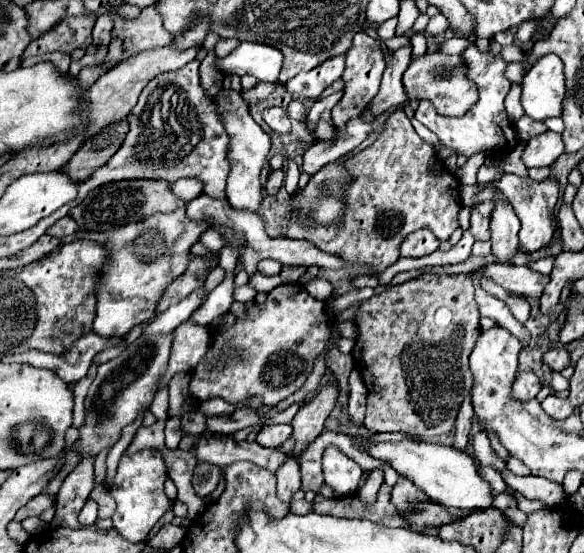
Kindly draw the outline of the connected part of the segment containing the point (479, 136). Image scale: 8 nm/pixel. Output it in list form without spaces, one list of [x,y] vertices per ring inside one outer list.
[[[469,46],[463,52],[463,56],[465,56],[465,62],[467,62],[467,76],[473,82],[477,82],[477,86],[479,86],[479,102],[461,118],[445,118],[445,116],[439,116],[435,112],[431,102],[421,100],[417,110],[415,110],[415,118],[423,126],[427,126],[433,134],[437,134],[441,144],[445,144],[449,148],[455,148],[457,154],[461,154],[461,156],[471,156],[475,152],[489,150],[489,152],[493,152],[491,156],[501,158],[507,152],[511,152],[517,144],[517,134],[511,128],[511,122],[507,120],[505,106],[503,106],[503,100],[505,100],[505,96],[509,92],[509,86],[511,86],[511,82],[505,78],[507,62],[501,58],[501,54],[497,54],[493,50],[479,52],[475,46]]]

